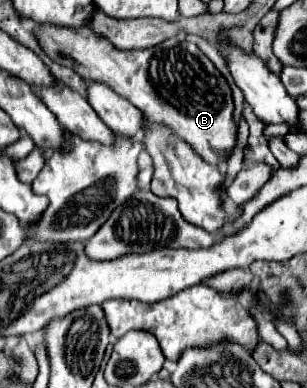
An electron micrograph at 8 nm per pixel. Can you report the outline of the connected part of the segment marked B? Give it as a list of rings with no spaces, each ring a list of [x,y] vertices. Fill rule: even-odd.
[[[38,27],[38,39],[44,43],[50,59],[74,69],[84,81],[108,85],[114,93],[138,107],[150,123],[166,125],[206,163],[220,165],[232,155],[238,141],[232,89],[194,43],[172,37],[150,49],[120,51],[108,39],[96,39],[88,29],[60,31],[60,27]]]

